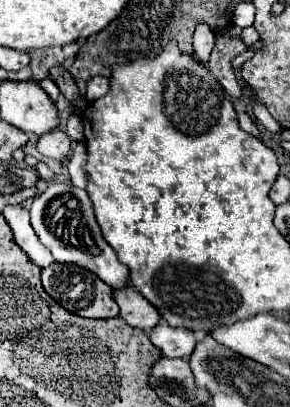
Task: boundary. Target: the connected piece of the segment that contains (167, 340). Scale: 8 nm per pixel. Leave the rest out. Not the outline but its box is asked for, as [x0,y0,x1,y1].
[150,322,196,358]

